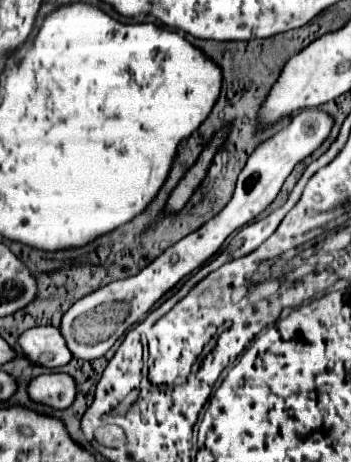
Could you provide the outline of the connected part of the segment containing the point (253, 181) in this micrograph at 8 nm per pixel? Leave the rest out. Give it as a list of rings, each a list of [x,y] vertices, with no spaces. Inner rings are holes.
[[[309,109],[309,111],[301,111],[293,115],[291,121],[281,131],[277,131],[271,139],[263,141],[251,153],[247,165],[239,173],[237,187],[235,187],[231,201],[213,219],[209,219],[203,227],[189,233],[173,247],[169,247],[155,261],[151,261],[141,273],[121,279],[121,281],[113,281],[85,295],[75,305],[71,305],[69,313],[63,315],[59,327],[75,327],[75,337],[73,335],[67,337],[67,347],[73,353],[73,357],[83,359],[83,361],[93,361],[93,359],[103,357],[115,345],[115,341],[135,323],[139,323],[147,315],[147,311],[171,287],[175,287],[183,277],[199,269],[209,257],[213,257],[221,249],[223,241],[233,231],[251,223],[259,213],[263,213],[275,201],[277,193],[281,191],[283,181],[293,171],[293,167],[299,161],[303,161],[305,157],[309,157],[325,141],[331,127],[333,127],[333,119],[319,109]]]

